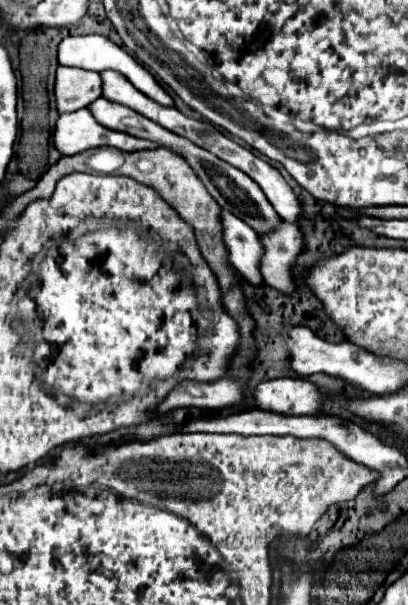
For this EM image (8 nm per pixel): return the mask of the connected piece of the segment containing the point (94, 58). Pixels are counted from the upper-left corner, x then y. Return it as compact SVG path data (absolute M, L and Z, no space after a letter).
M68 36L60 42L58 46L58 60L62 66L72 66L72 68L82 68L82 70L116 70L120 74L124 74L142 94L146 94L148 98L152 98L154 102L162 104L162 106L174 106L172 98L166 94L166 90L156 82L156 78L144 68L140 66L124 48L116 46L114 42L110 42L104 36Z

